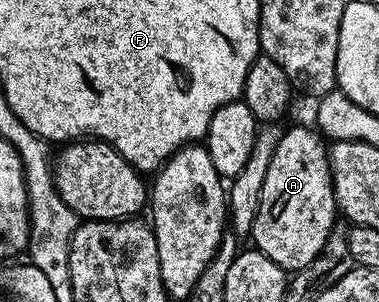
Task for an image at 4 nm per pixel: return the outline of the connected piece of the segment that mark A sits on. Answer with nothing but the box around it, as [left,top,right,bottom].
[250,127,333,273]

